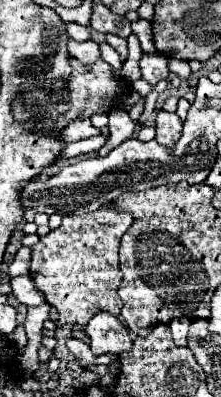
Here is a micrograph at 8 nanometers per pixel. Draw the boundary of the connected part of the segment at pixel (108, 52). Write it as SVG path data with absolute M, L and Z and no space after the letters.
M106 42L100 44L100 51L101 58L111 66L114 77L120 79L123 63L120 60L119 54Z

